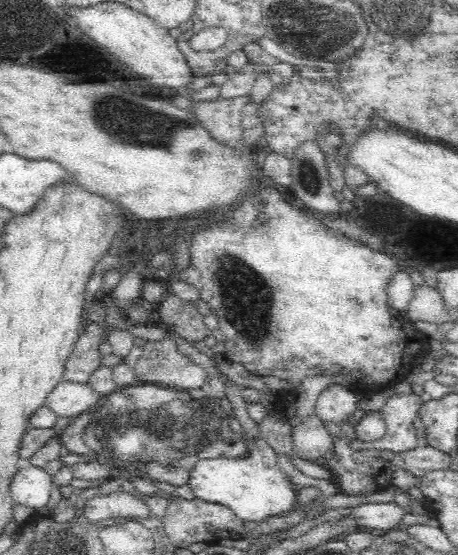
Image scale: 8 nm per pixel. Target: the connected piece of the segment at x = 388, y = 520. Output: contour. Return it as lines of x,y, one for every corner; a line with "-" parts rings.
396,502
364,503
351,508
349,513
356,525
384,532
399,528
406,514

